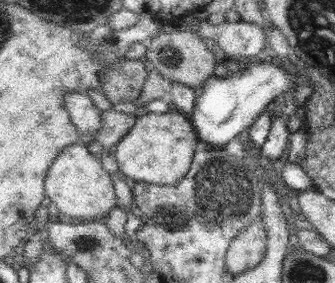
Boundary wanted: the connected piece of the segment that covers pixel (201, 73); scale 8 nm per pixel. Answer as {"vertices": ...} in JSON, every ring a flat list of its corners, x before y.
{"vertices":[[179,28,163,31,155,39,148,42,146,60,150,66,157,68,169,82,179,82,191,86,197,91,205,87,217,71,217,57,205,43,199,33,191,30,182,31]]}

